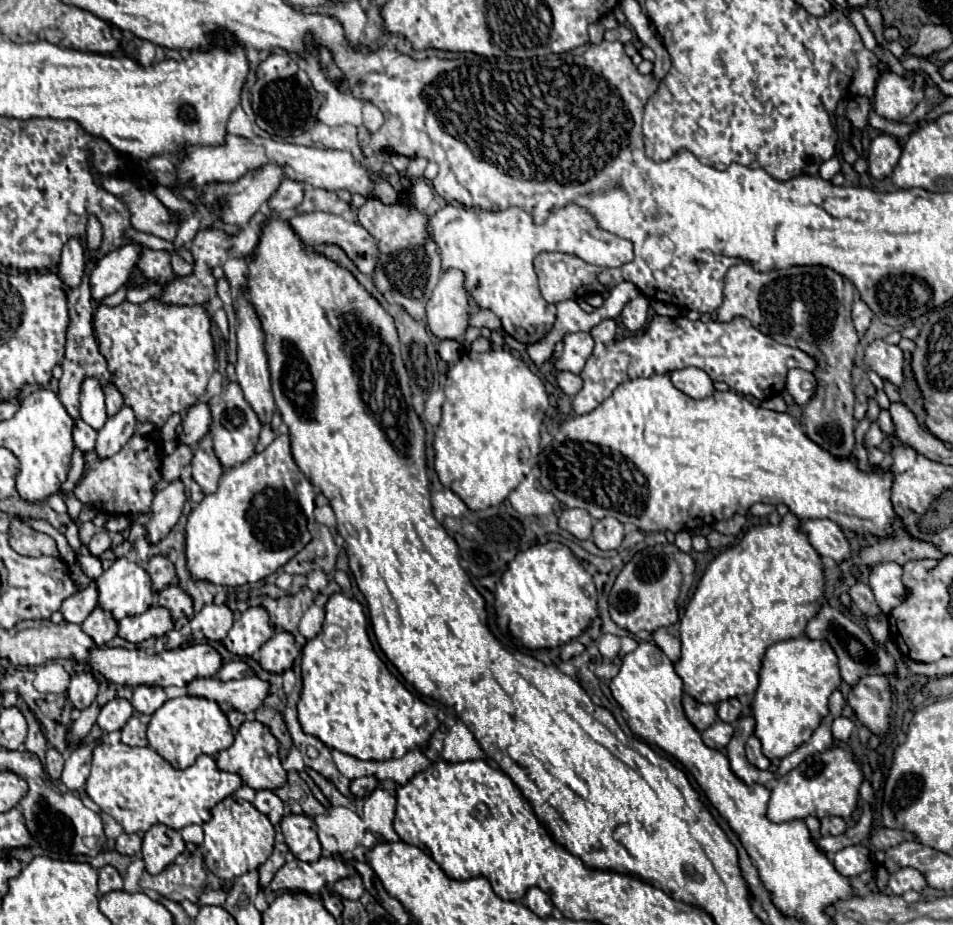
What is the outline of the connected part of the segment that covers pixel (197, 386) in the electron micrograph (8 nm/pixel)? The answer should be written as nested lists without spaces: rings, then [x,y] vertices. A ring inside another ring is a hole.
[[[148,298],[142,304],[132,304],[124,300],[120,306],[98,304],[94,314],[94,334],[100,346],[100,354],[108,360],[108,370],[112,372],[112,384],[124,396],[124,404],[130,406],[138,422],[148,422],[154,428],[162,428],[164,422],[176,414],[190,408],[206,390],[206,384],[214,372],[214,342],[210,336],[210,316],[200,304],[178,306],[168,304],[158,298]]]

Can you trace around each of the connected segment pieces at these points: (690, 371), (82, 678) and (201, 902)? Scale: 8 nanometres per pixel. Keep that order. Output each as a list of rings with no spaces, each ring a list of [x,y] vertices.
[[[682,368],[668,372],[672,384],[690,398],[708,398],[714,392],[710,376],[700,368]]]
[[[92,674],[72,676],[68,686],[68,698],[74,708],[86,710],[96,700],[96,692],[98,692],[98,682]]]
[[[206,888],[202,890],[200,898],[198,898],[198,906],[206,906],[206,904],[216,904],[216,906],[222,906],[226,900],[226,890],[212,890],[212,888]]]

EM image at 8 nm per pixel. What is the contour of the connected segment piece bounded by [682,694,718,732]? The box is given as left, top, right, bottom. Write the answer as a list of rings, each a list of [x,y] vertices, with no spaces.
[[[684,694],[682,698],[682,706],[686,712],[686,718],[690,720],[690,724],[698,730],[704,732],[708,726],[712,726],[712,722],[716,722],[716,706],[712,704],[700,704],[696,700],[692,700],[690,696]]]

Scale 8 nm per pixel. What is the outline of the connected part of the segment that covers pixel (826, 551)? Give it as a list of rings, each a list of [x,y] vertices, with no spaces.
[[[828,518],[800,520],[800,530],[808,536],[808,542],[820,556],[830,556],[836,562],[850,556],[850,546],[836,522]]]

